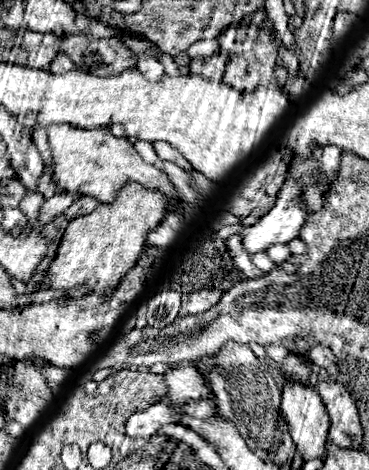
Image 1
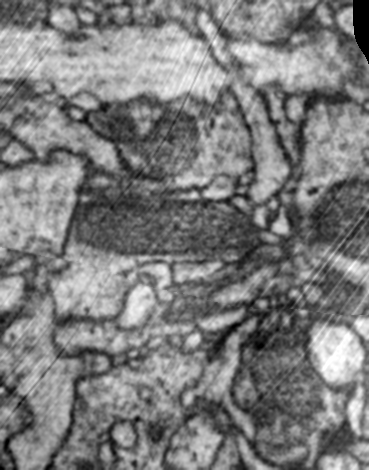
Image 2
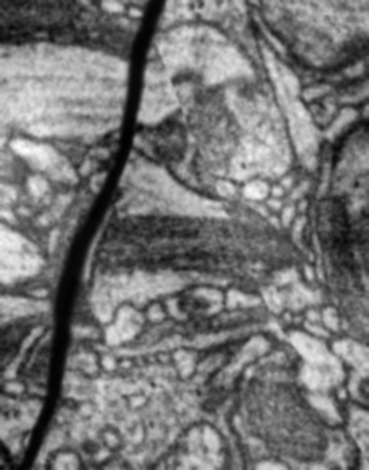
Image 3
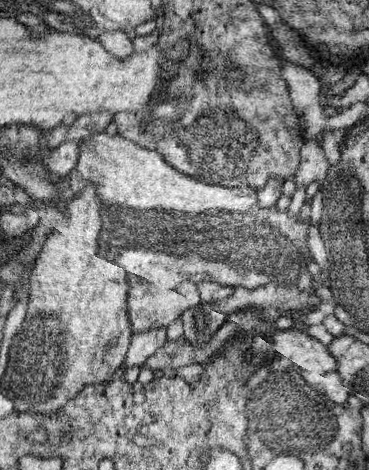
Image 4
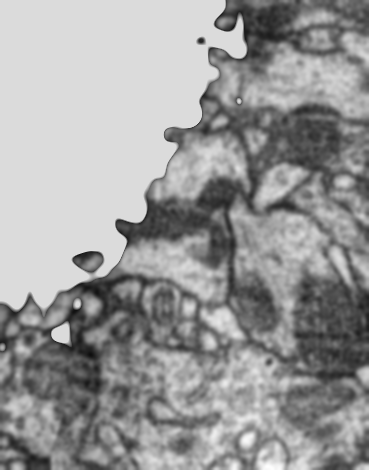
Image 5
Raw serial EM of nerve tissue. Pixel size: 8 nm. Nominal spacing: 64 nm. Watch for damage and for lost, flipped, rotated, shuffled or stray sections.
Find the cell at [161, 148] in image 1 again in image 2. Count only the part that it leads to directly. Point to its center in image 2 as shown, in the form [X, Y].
[90, 105]

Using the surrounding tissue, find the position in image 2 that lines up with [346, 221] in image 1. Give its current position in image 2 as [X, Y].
[321, 173]

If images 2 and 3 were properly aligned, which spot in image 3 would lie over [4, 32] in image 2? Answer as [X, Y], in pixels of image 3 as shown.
[101, 62]

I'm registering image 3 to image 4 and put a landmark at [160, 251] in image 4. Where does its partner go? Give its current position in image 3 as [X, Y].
[168, 261]

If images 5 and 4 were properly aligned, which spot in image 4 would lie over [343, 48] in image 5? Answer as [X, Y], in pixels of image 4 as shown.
[10, 36]

